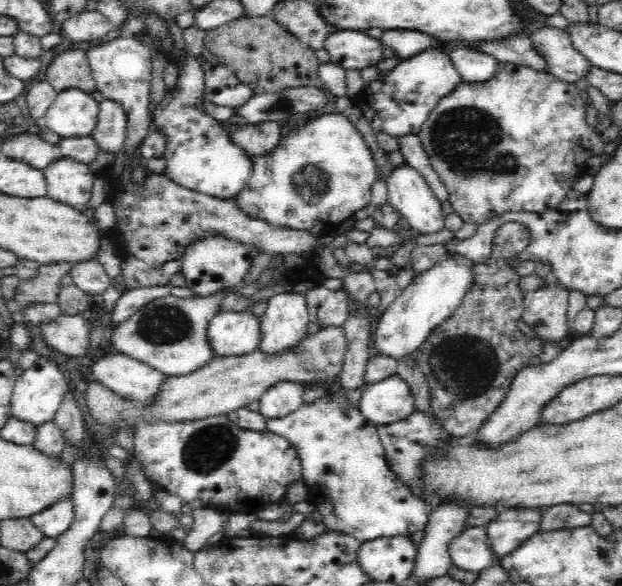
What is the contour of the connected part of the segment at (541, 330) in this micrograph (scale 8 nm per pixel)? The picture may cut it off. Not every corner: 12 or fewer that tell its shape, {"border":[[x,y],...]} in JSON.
{"border":[[560,285],[525,293],[523,321],[558,343],[569,333],[568,291]]}

